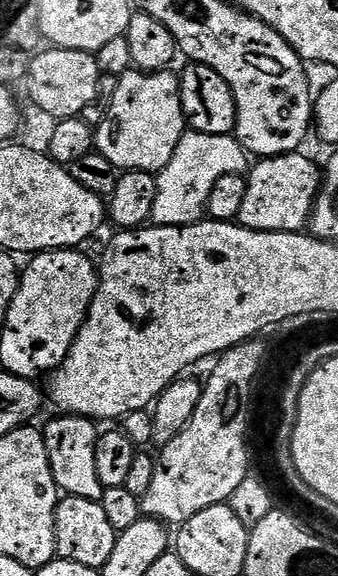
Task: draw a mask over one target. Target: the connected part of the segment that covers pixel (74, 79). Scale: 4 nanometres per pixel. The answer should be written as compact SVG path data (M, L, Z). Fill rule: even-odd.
M45 48L37 52L28 62L28 73L22 85L28 88L28 101L48 111L57 119L79 117L82 107L98 100L101 71L96 62L96 54L73 49Z

